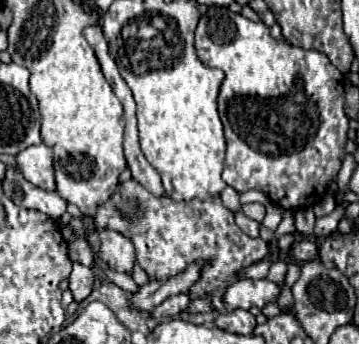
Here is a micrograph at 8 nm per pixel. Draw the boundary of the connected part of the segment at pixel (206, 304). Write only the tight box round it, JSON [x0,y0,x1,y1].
[186,295,212,313]

